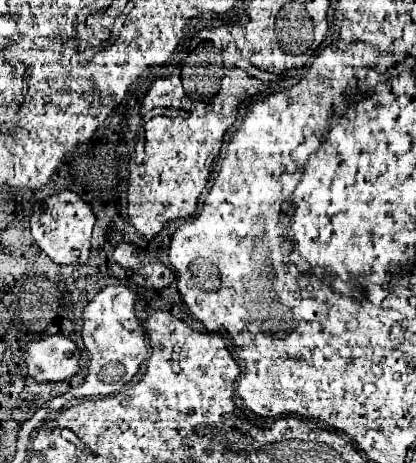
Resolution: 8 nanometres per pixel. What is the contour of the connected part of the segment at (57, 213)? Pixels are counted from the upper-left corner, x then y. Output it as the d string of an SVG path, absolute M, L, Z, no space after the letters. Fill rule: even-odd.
M72 190L58 192L50 198L44 200L42 204L34 206L34 212L30 216L30 228L32 228L32 238L38 244L38 248L56 264L68 266L68 264L78 264L86 266L90 260L90 236L94 228L94 214L90 206ZM44 208L44 216L40 210Z

